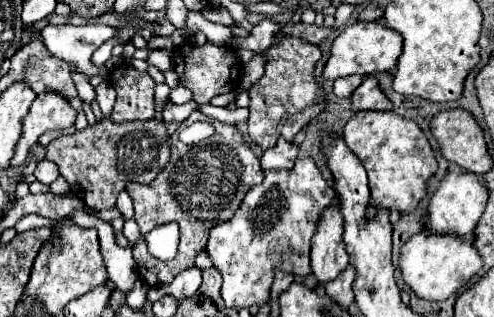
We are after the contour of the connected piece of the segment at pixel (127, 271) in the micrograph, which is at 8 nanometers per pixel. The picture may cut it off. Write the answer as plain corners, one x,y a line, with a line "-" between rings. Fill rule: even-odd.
72,212
70,218
74,218
74,222
80,224
80,226
94,226
98,230
100,252
102,252
104,264
108,268
108,276
126,294
134,286
134,282
138,278
138,266
134,264
132,250
122,248
122,246
116,244
116,238
114,238
116,232
114,232
110,222
88,216
84,212

